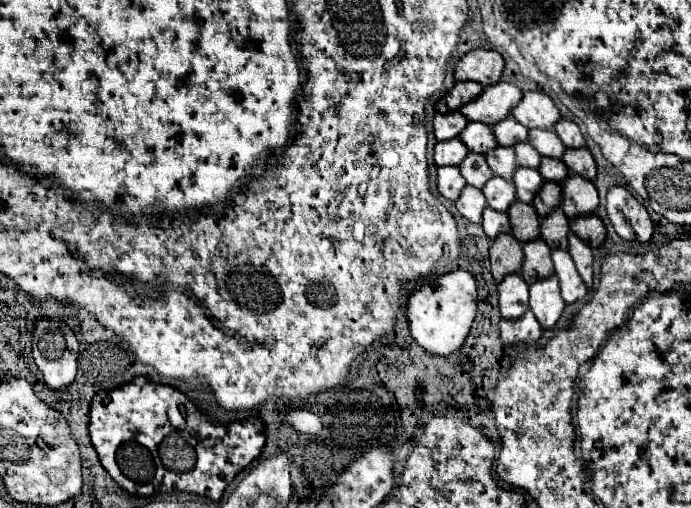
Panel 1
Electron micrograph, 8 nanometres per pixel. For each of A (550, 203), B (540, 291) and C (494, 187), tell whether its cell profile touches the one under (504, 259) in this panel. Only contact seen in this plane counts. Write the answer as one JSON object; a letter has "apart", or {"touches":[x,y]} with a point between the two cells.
{"A":"apart","B":"apart","C":"apart"}

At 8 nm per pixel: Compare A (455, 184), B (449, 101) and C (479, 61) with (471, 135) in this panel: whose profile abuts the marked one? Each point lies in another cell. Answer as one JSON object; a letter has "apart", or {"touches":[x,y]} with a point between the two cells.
{"A":"apart","B":"apart","C":"apart"}

